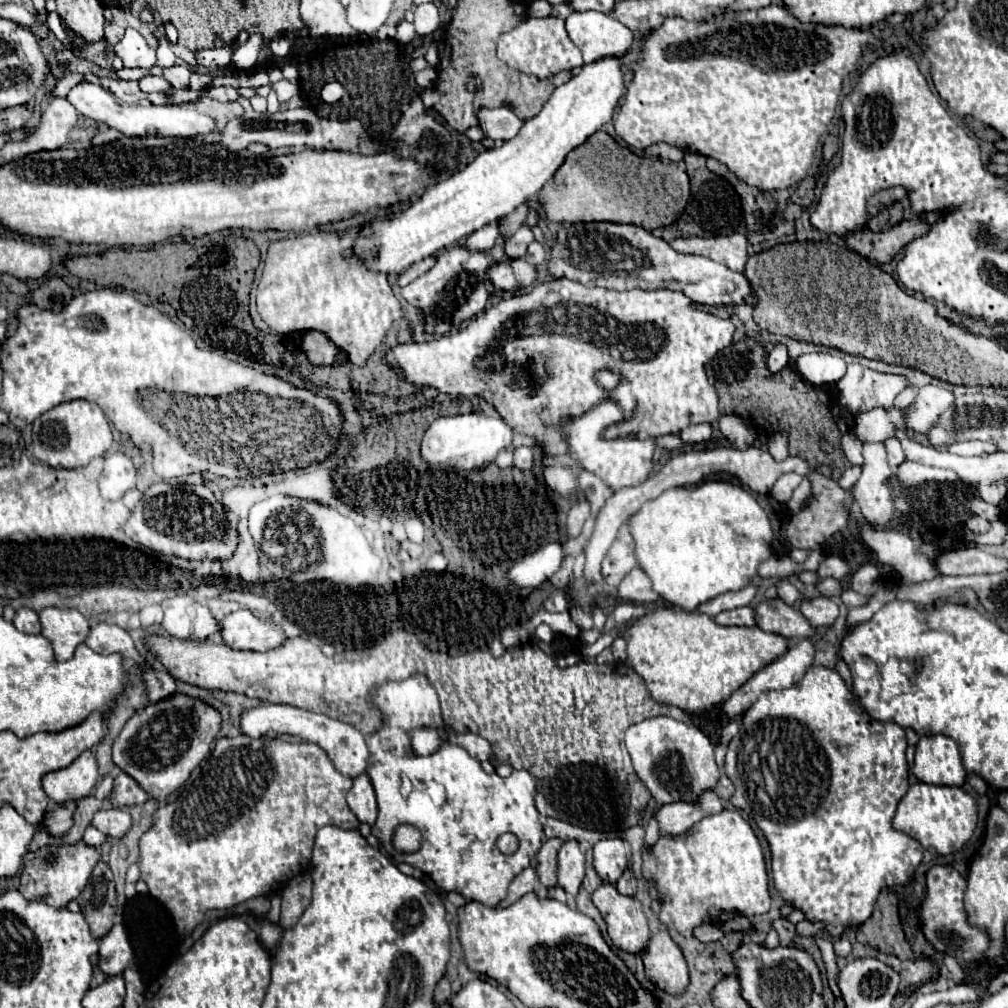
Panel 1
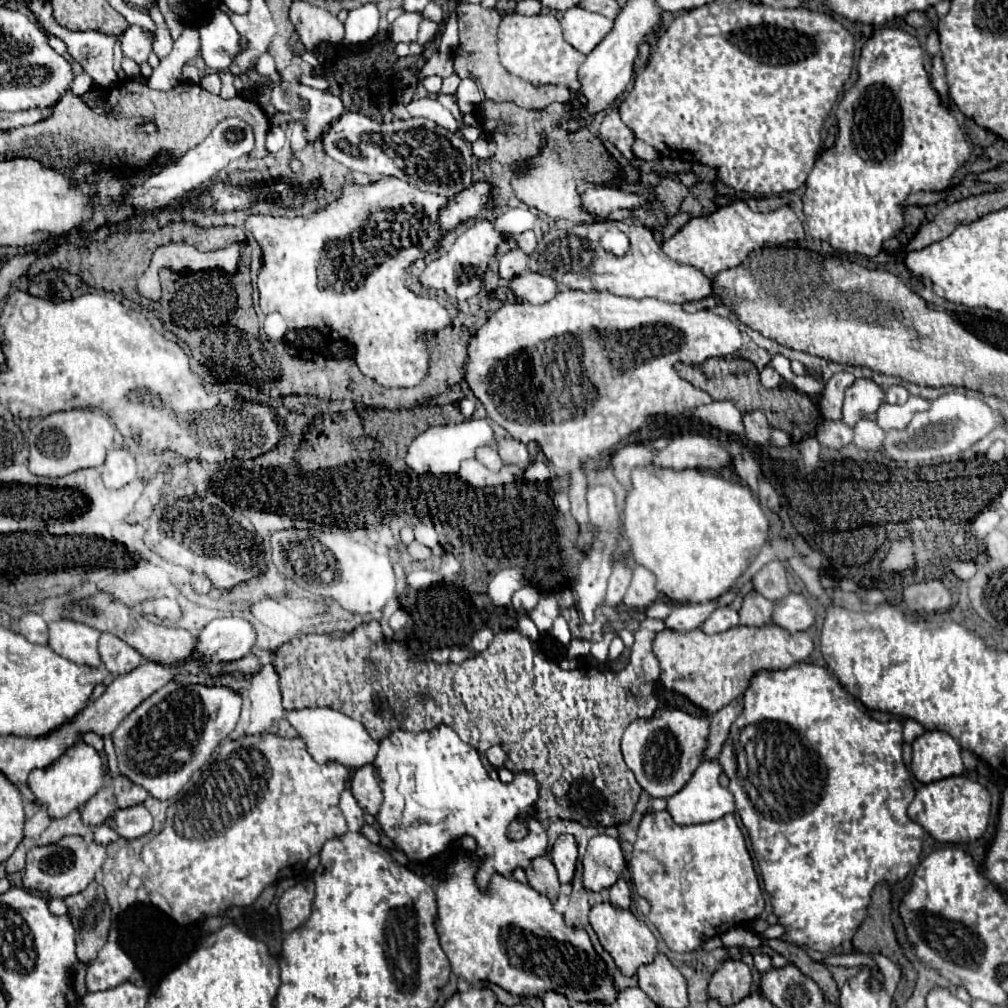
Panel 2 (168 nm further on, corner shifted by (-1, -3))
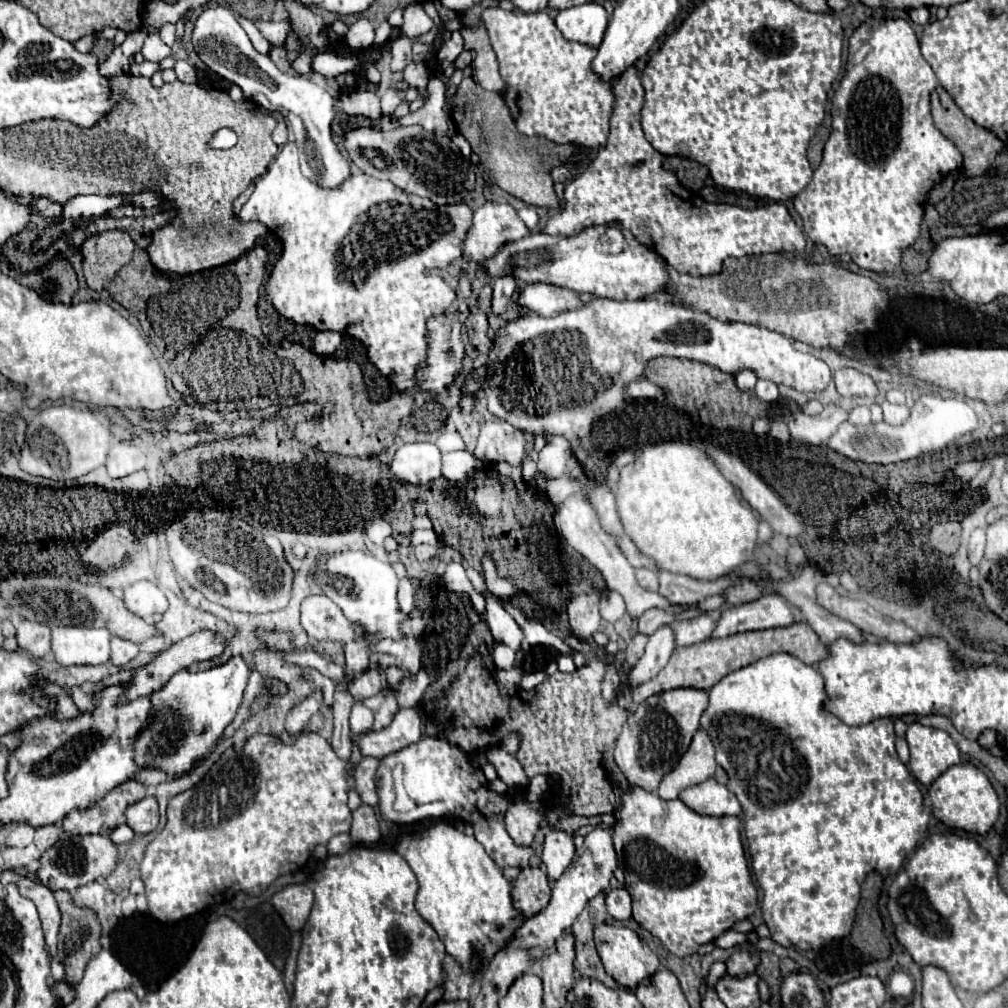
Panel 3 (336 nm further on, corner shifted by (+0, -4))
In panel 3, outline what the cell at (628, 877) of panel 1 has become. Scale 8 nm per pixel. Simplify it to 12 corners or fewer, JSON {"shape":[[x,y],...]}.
{"shape":[[626,889],[606,895],[608,915],[618,921],[632,917]]}

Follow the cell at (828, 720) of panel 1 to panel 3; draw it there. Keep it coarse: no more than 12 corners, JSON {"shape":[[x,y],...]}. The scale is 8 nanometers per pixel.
{"shape":[[788,653],[700,719],[782,947],[850,935],[930,809]]}

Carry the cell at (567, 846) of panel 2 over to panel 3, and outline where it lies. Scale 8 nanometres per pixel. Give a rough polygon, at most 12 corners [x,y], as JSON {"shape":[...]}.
{"shape":[[550,831],[542,863],[548,879],[558,881],[574,857],[566,831]]}

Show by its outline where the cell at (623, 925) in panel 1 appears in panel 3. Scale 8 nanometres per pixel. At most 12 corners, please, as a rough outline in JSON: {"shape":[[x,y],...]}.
{"shape":[[600,923],[594,943],[606,973],[626,989],[660,969],[628,927]]}

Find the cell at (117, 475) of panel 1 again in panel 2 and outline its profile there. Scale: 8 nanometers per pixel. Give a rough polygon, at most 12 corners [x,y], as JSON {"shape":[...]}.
{"shape":[[109,450],[103,464],[107,488],[123,488],[137,474],[131,450]]}

